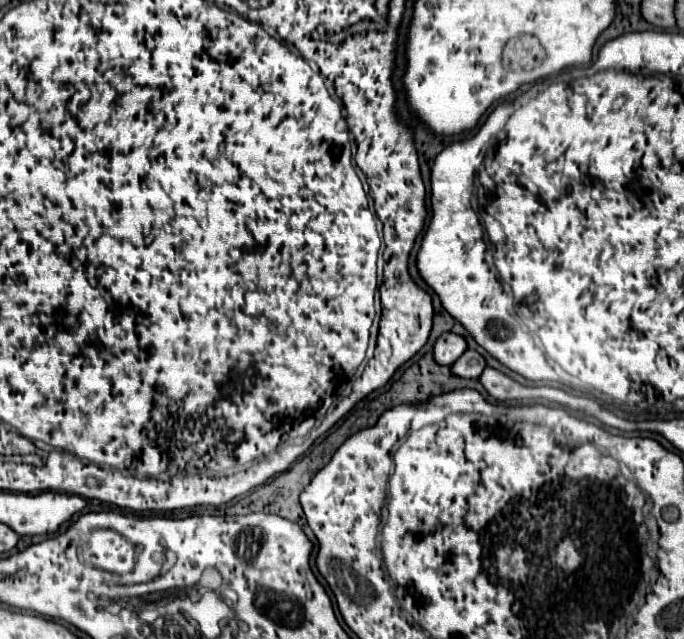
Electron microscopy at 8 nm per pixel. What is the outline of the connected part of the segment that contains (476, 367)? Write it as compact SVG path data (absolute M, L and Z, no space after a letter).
M466 351L466 353L462 353L462 357L452 365L450 371L452 371L456 377L462 377L462 379L476 379L476 377L482 373L484 367L486 367L486 363L484 363L482 355L478 355L476 351Z

